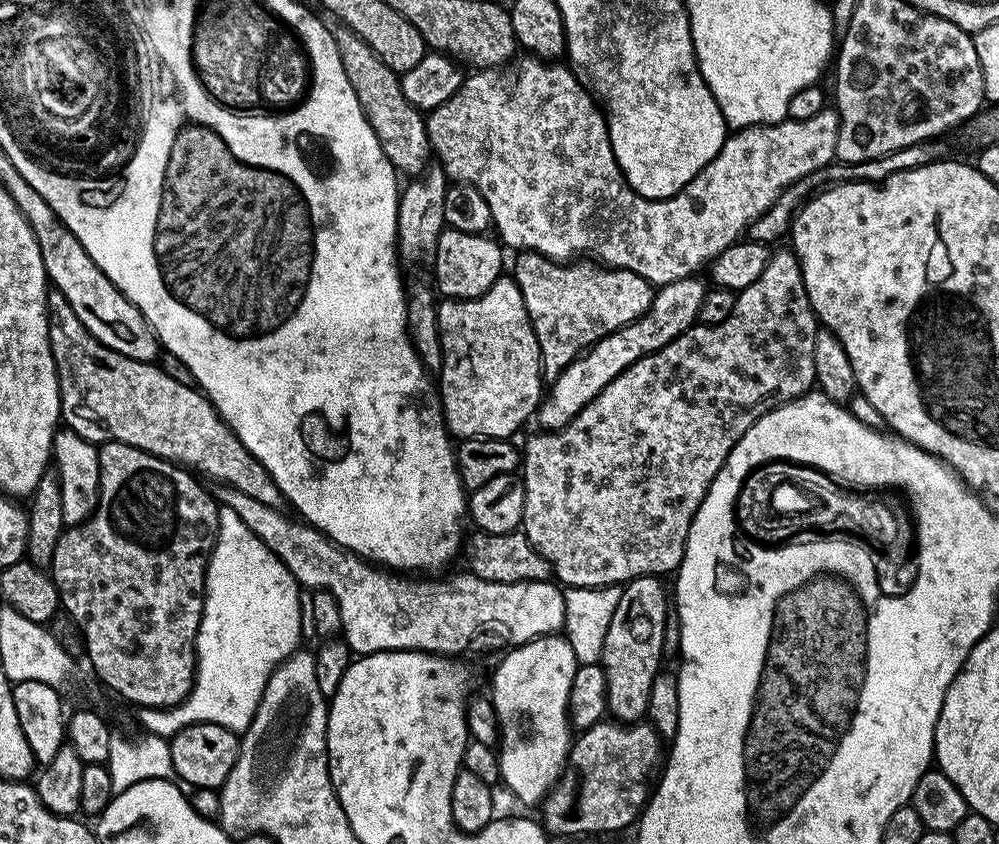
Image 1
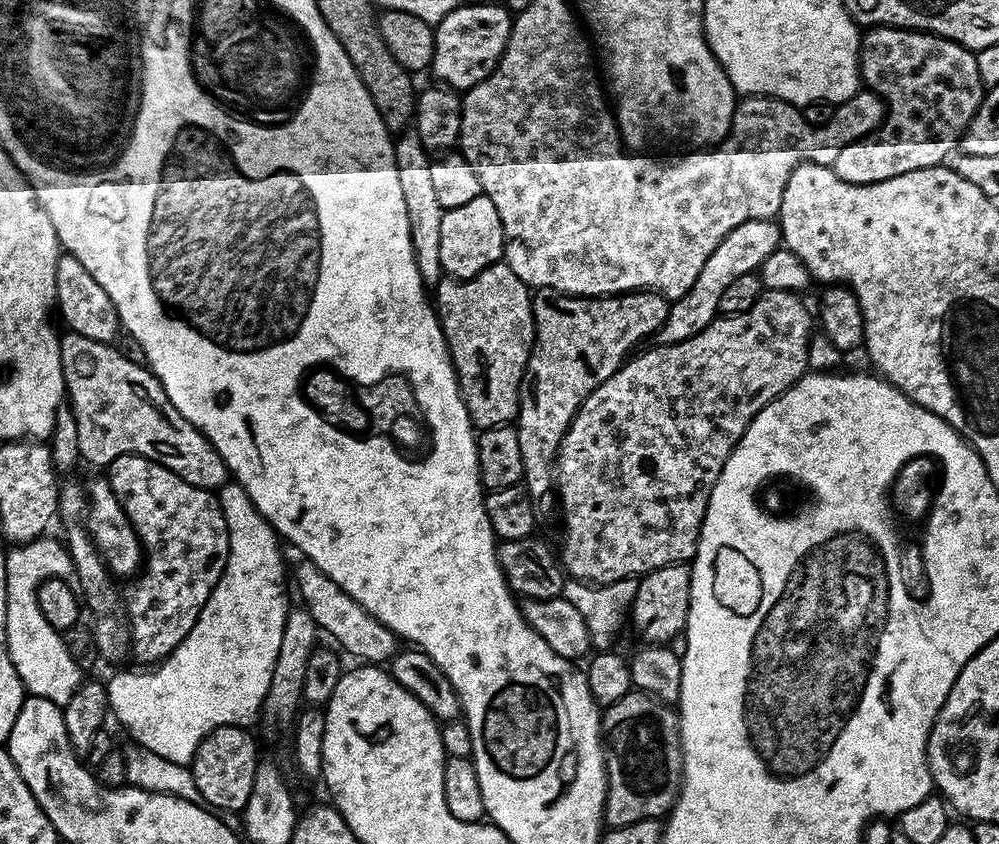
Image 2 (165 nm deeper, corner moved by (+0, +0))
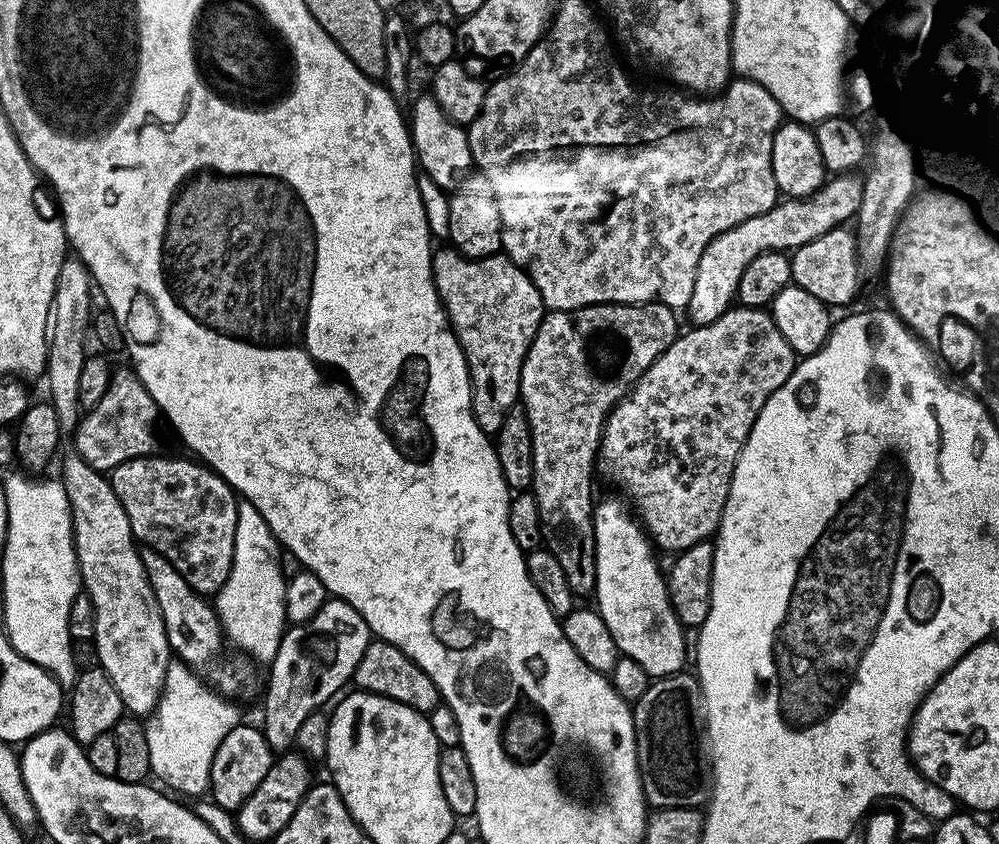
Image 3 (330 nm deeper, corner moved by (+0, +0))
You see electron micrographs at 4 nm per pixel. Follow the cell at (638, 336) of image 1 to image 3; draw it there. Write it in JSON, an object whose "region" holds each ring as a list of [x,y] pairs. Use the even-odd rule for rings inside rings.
{"region":[[[836,174],[812,196],[781,199],[770,210],[754,218],[746,218],[746,222],[738,222],[738,226],[717,234],[708,243],[706,250],[702,250],[702,258],[698,258],[694,290],[686,309],[686,315],[692,319],[691,323],[696,326],[709,324],[728,311],[736,300],[742,270],[746,270],[746,266],[750,266],[758,254],[795,252],[797,248],[806,246],[806,242],[822,238],[822,234],[830,229],[847,225],[855,217],[861,202],[861,177],[856,174]]]}

